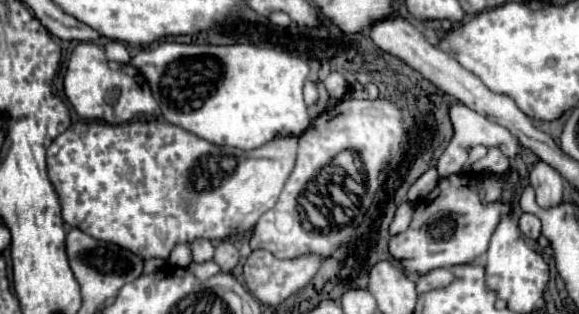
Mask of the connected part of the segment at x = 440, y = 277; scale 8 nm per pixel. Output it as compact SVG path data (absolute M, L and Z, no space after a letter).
M437 268L437 270L431 270L429 274L419 276L415 280L415 286L417 286L417 292L423 294L423 292L429 292L435 288L445 288L451 280L453 280L451 268Z

